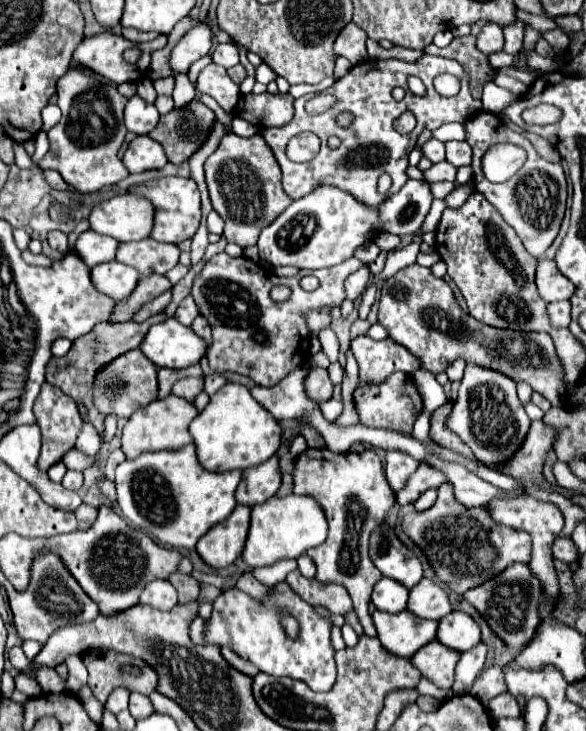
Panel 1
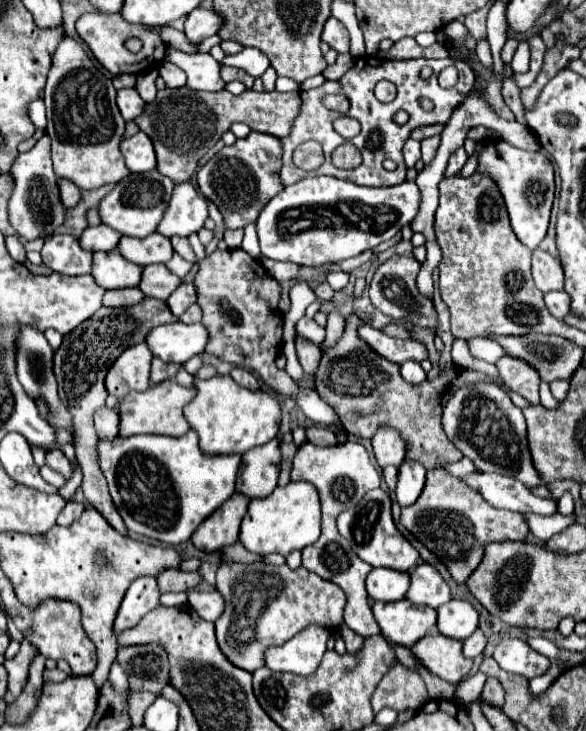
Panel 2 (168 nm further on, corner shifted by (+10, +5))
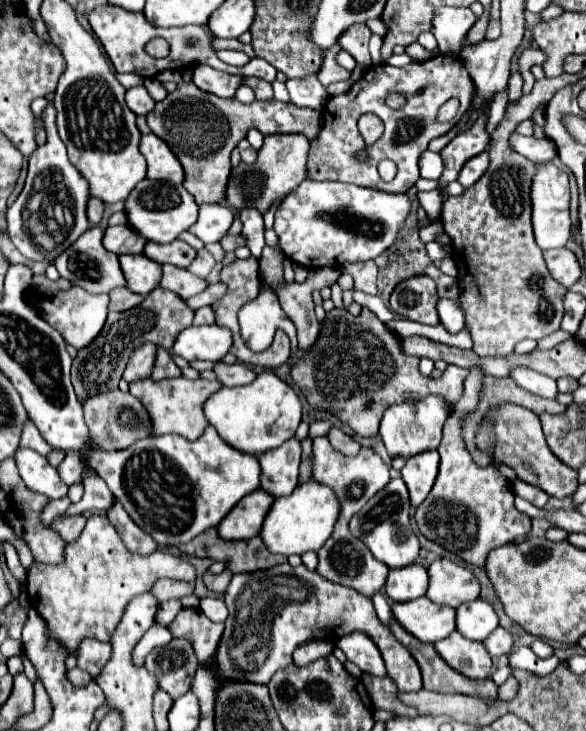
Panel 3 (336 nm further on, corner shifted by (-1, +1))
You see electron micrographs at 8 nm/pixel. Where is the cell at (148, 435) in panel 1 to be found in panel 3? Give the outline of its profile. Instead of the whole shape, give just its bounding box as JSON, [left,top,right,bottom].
[129,377,223,441]

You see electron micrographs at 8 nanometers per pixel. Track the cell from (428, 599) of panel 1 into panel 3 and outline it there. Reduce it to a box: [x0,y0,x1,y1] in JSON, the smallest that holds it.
[427,559,481,607]

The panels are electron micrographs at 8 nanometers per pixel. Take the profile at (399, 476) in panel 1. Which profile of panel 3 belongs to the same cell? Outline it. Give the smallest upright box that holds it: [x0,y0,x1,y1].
[379,395,451,457]

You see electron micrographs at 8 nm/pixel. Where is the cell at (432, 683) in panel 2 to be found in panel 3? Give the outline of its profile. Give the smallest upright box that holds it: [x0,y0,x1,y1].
[389,619,497,697]

